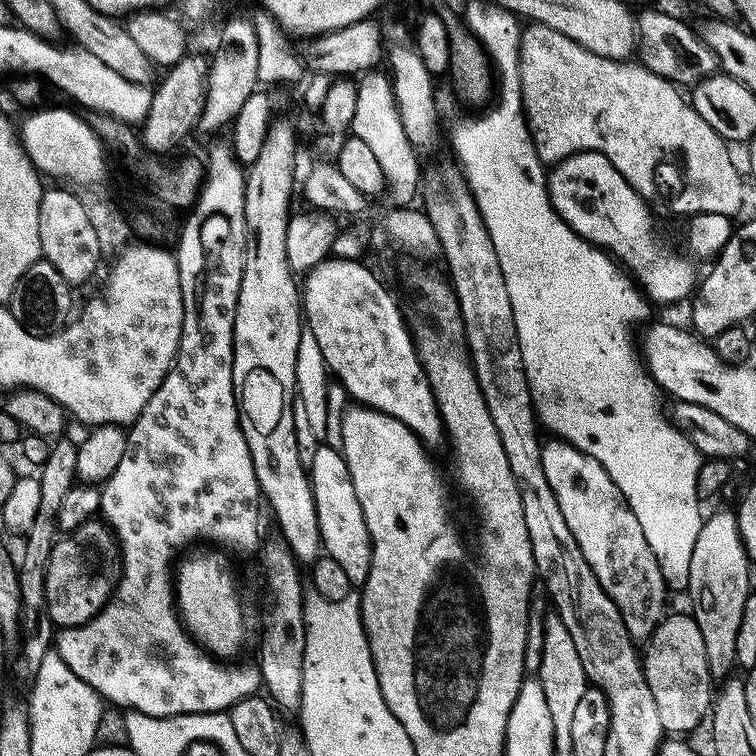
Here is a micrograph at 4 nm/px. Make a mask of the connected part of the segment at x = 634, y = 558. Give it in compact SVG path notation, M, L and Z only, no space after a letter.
M564 440L549 441L540 449L540 461L546 482L558 500L558 510L562 510L566 526L570 526L570 534L574 534L582 558L590 562L594 578L598 578L602 590L610 594L614 606L618 606L628 633L636 642L647 641L666 612L666 589L658 558L654 558L654 550L650 550L646 534L642 534L642 526L638 526L638 518L634 518L634 510L630 510L622 490L614 486L604 467Z

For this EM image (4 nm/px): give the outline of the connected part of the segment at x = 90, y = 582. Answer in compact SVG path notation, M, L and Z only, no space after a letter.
M88 519L72 532L61 535L46 566L45 606L53 625L57 629L73 628L94 619L116 591L119 564L120 546L116 543L116 533L103 519Z

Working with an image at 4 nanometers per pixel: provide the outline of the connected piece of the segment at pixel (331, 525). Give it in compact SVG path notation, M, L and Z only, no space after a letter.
M321 443L310 467L310 479L323 551L342 566L353 586L363 586L372 569L372 539L366 530L366 518L362 518L362 506L358 506L358 494L354 494L354 482L350 482L343 452Z

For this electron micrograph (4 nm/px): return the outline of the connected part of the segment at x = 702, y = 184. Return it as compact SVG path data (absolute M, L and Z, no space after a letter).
M532 24L525 27L520 33L520 47L526 50L527 59L528 56L532 59L532 72L524 70L520 73L520 97L524 100L524 117L528 120L528 128L532 132L532 141L536 147L538 158L544 165L556 164L575 152L597 152L606 158L610 158L610 162L616 167L618 174L622 174L622 178L626 178L626 182L630 182L630 186L637 194L645 198L652 198L652 195L656 192L656 167L660 163L668 164L673 160L676 163L677 170L684 175L684 184L676 184L672 188L672 208L674 211L689 211L688 213L693 212L696 214L709 212L710 214L722 214L729 218L736 218L736 215L740 212L740 207L744 204L745 177L742 172L742 177L740 177L740 172L736 169L731 154L728 153L729 145L692 109L691 103L685 97L684 100L680 97L681 89L676 84L641 67L639 63L607 60L601 56L595 56L593 52L586 50L578 42L566 38L566 34L558 34L558 30L547 28L544 24Z

